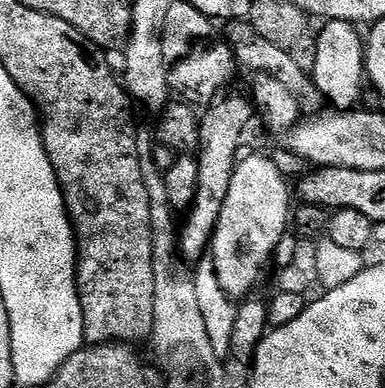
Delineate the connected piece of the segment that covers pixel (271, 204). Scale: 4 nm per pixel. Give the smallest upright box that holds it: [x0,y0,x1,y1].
[210,154,290,301]

